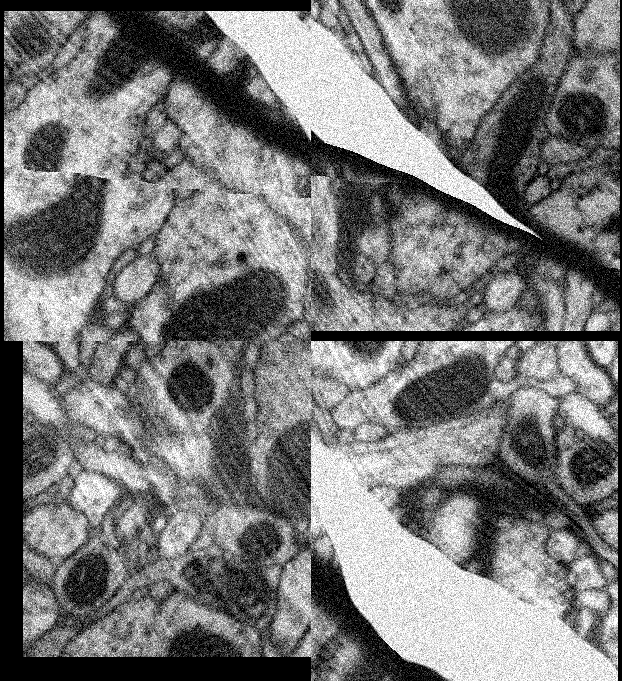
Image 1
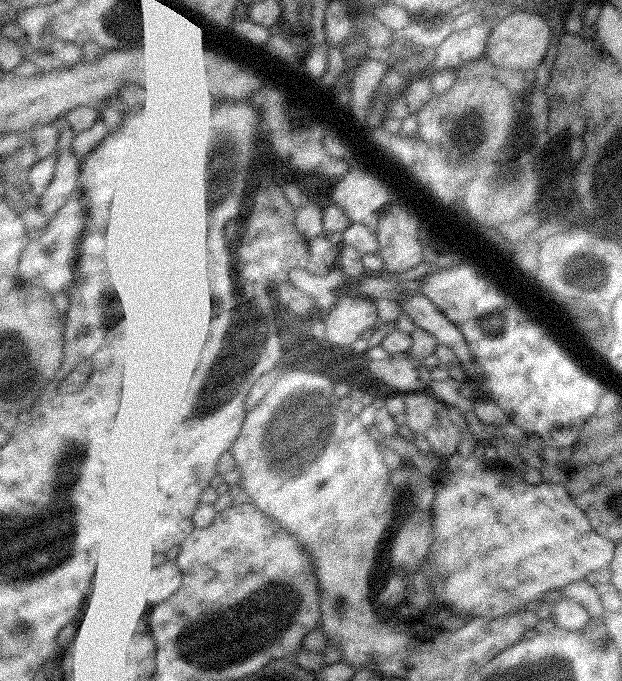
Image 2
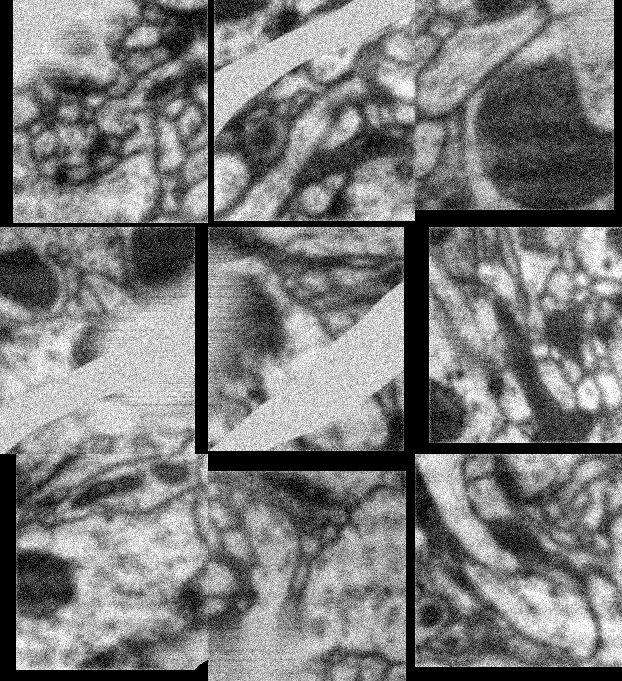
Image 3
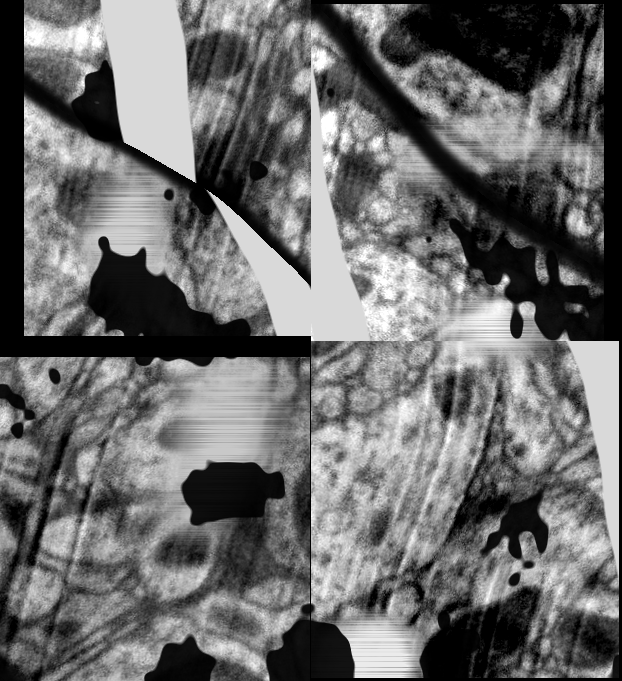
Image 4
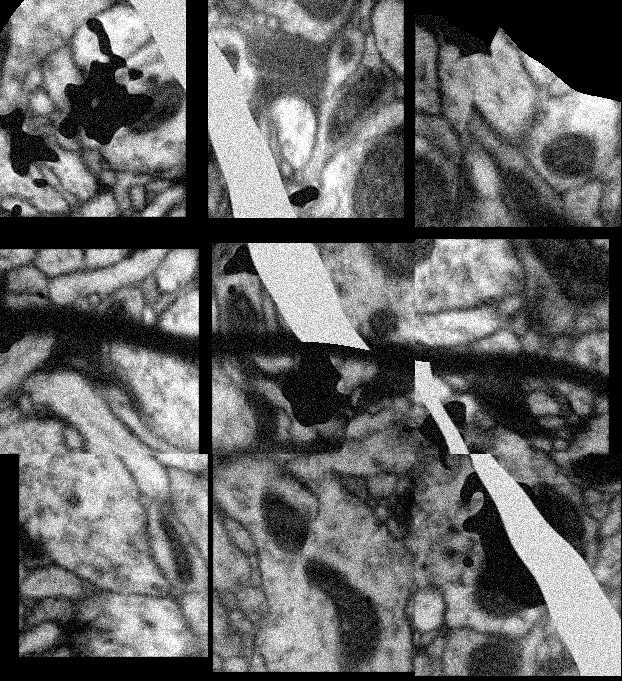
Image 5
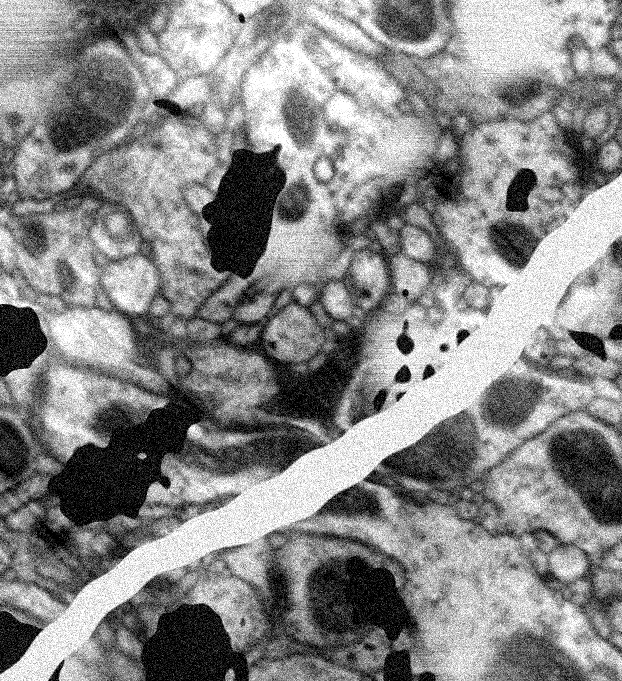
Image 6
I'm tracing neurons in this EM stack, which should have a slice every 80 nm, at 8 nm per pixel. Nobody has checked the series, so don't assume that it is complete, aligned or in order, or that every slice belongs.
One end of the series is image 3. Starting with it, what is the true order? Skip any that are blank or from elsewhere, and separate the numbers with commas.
3, 4, 5, 1, 2, 6

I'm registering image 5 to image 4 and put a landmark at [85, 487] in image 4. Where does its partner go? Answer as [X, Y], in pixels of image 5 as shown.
[141, 196]

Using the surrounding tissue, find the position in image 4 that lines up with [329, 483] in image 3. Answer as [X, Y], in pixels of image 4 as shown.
[483, 529]

